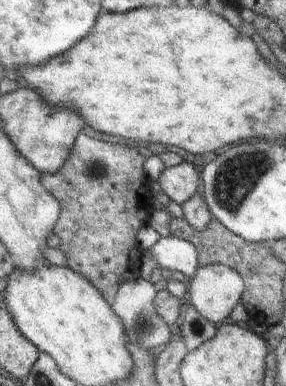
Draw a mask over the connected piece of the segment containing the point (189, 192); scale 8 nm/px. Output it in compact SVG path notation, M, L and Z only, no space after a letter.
M182 162L173 167L166 167L159 175L156 184L169 200L181 206L198 194L198 170L189 162Z

